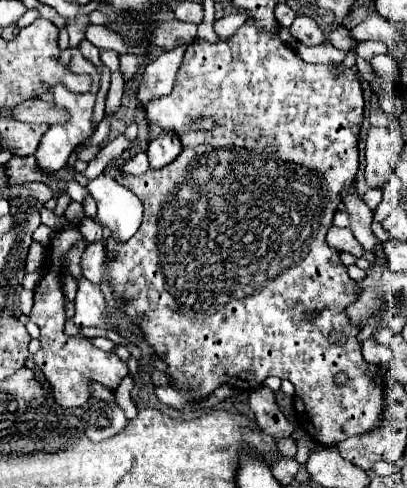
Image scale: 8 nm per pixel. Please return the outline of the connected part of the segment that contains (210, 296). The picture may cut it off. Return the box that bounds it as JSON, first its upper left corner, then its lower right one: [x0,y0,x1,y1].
[108,19,388,447]

